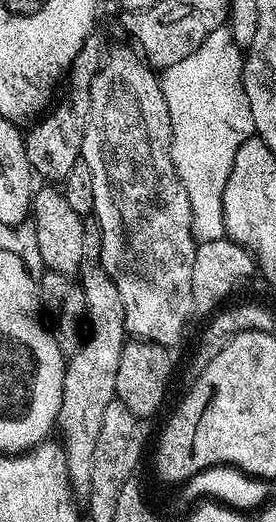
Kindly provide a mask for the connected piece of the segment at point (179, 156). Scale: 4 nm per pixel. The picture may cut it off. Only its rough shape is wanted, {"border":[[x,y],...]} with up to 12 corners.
{"border":[[223,25],[159,83],[200,243],[255,134],[245,54]]}

